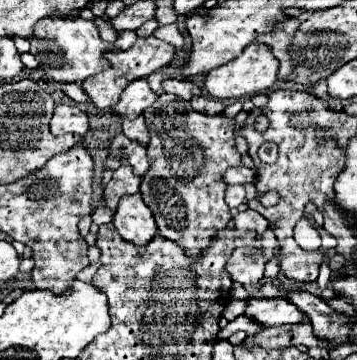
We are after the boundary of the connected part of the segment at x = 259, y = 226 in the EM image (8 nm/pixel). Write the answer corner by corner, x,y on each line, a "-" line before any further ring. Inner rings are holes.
245,209
245,211
241,211
241,213
235,215
235,227
241,229
241,231
255,231
255,233
261,235
269,225
267,225
265,217
259,215
257,211

